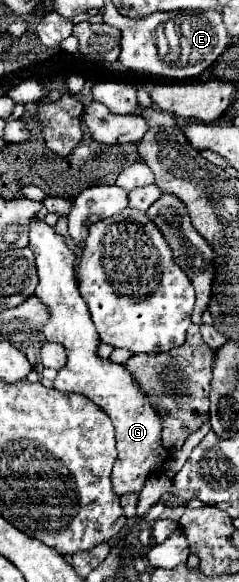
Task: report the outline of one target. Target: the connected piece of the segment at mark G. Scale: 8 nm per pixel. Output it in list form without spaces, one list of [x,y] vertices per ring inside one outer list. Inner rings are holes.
[[[34,218],[30,222],[30,250],[36,256],[38,268],[38,286],[34,296],[48,310],[50,320],[44,324],[42,334],[48,342],[58,342],[66,348],[68,362],[58,372],[54,384],[62,392],[78,392],[92,400],[100,410],[106,410],[114,428],[116,428],[116,446],[118,462],[112,470],[112,492],[120,498],[124,494],[138,494],[144,488],[148,476],[156,476],[164,470],[170,452],[162,448],[162,418],[158,410],[150,404],[144,390],[136,384],[126,366],[112,360],[102,360],[98,356],[100,338],[86,310],[86,302],[80,296],[76,278],[74,278],[74,254],[64,244],[64,238],[54,232],[54,226]],[[162,448],[162,450],[160,450]]]

